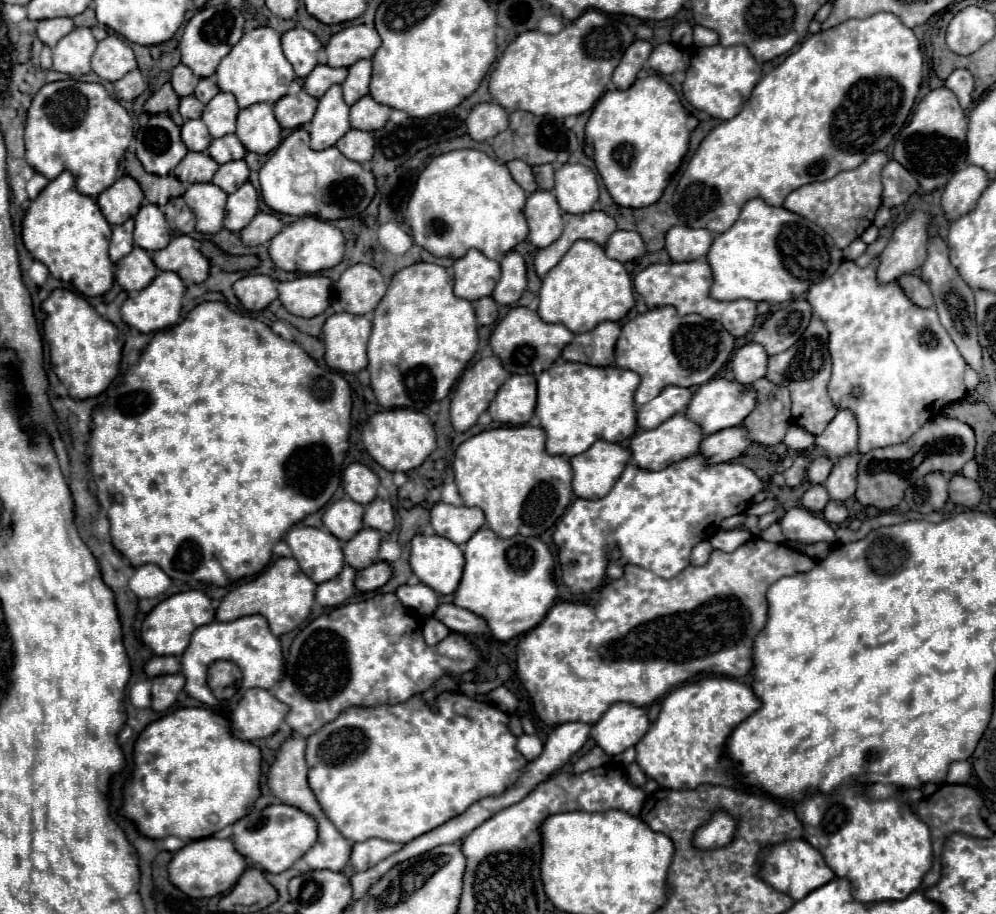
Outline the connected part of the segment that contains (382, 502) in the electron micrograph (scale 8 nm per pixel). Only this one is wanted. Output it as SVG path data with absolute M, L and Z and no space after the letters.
M376 498L364 508L364 524L380 530L380 532L392 532L396 526L392 504L386 498Z

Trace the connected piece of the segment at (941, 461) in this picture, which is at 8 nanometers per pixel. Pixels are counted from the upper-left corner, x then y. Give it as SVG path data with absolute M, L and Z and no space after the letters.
M936 416L930 422L926 422L926 426L922 426L922 430L914 434L914 438L910 438L910 442L878 448L860 456L856 500L862 506L874 506L878 510L896 508L904 500L906 488L910 488L916 480L924 478L926 474L960 472L962 466L974 458L974 446L974 430L966 422Z

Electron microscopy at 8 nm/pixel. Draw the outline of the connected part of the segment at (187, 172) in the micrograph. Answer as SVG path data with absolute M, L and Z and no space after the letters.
M188 152L186 158L174 168L174 176L184 184L210 182L216 174L218 164L204 152Z

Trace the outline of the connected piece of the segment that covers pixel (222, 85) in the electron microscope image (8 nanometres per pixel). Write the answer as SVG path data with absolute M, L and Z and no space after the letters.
M268 26L254 28L242 36L242 42L230 50L226 58L222 58L216 70L216 82L222 92L230 92L236 96L240 108L248 108L256 102L274 104L282 96L286 96L290 82L296 78L292 64L286 60L280 48L280 34Z

